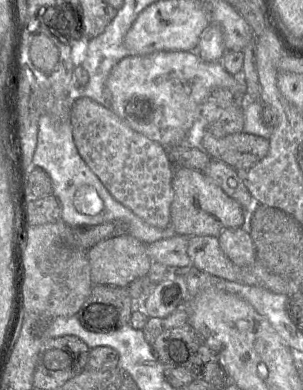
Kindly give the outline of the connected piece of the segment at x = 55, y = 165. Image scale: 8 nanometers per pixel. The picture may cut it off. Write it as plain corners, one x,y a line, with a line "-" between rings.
48,114
40,116
37,144
32,162
34,166
42,168
50,176
53,186
52,194
61,203
61,220
65,224
69,226
89,226
99,225
115,219
126,220
130,225
129,235
144,244
154,243
176,235
171,225
164,229
151,226
113,198
78,153
70,121
53,121

